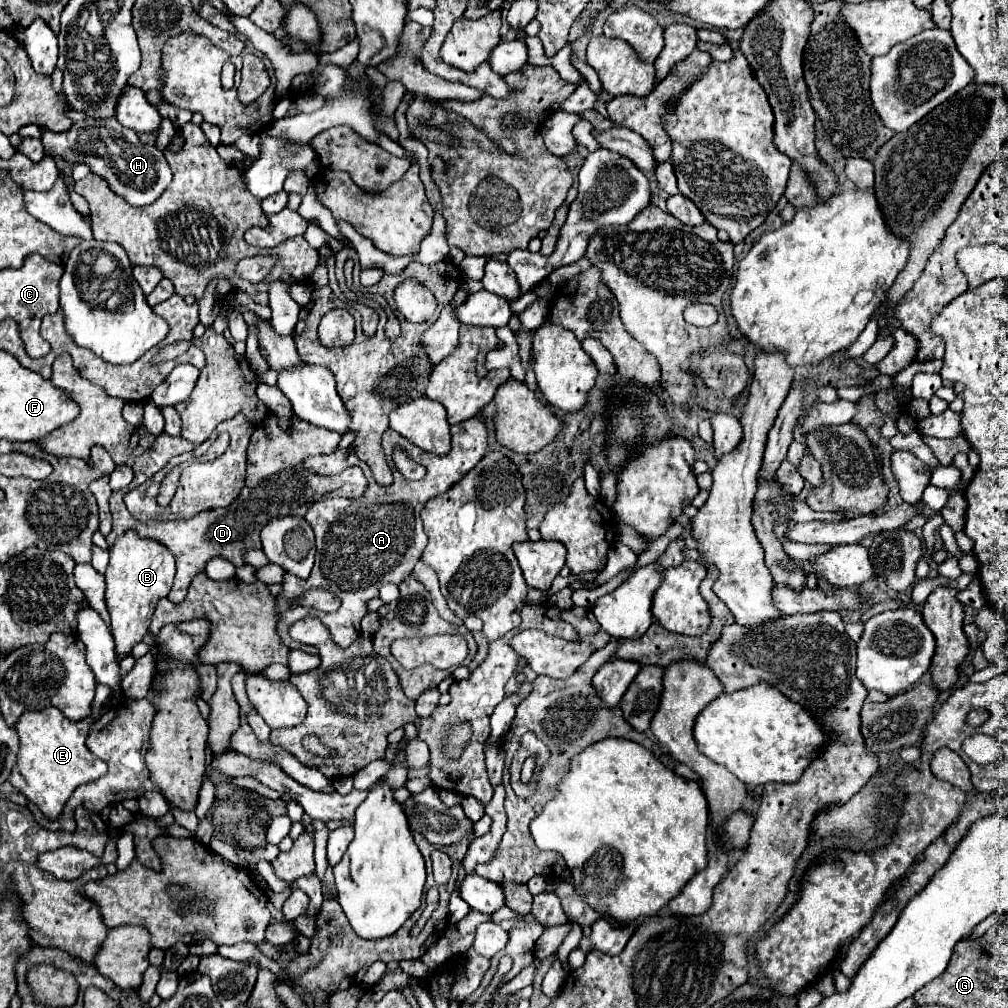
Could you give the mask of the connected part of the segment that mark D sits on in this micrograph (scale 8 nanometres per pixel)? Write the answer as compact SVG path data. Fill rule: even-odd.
M271 417L265 425L257 427L253 437L251 437L249 451L247 451L245 487L241 489L241 495L235 499L235 503L227 511L225 509L203 511L189 521L179 519L179 521L167 521L167 523L159 523L159 521L139 523L127 513L127 507L123 503L123 495L141 485L143 481L151 479L151 475L155 475L159 469L163 469L165 463L173 455L187 453L187 451L195 449L189 441L183 441L181 437L171 437L167 433L161 433L155 439L153 449L147 449L143 455L135 457L135 461L133 461L135 479L125 489L115 491L109 499L111 515L113 515L113 529L107 535L107 545L113 547L115 539L121 537L123 533L127 533L129 529L133 529L139 537L155 539L161 545L165 545L171 551L171 555L175 557L175 563L177 563L175 583L173 583L173 591L169 593L169 599L171 599L171 603L181 603L187 595L191 579L197 573L205 571L207 561L211 561L213 557L223 557L223 559L231 561L235 567L239 567L239 565L243 565L241 549L261 549L259 533L261 533L263 525L267 523L267 519L271 519L271 515L281 513L281 515L303 517L307 513L307 509L311 507L311 503L325 497L325 495L327 497L357 499L365 493L367 481L365 481L363 471L359 467L347 467L345 471L341 471L337 475L323 475L325 481L323 481L321 475L313 475L307 469L303 469L303 457L331 453L331 451L335 451L339 441L341 441L339 433L327 431L323 427L315 427L315 425L311 425L311 423L307 423L299 417L293 417L291 431L285 433L285 431L279 429L277 419ZM327 483L329 483L329 487L333 487L331 493L329 493Z

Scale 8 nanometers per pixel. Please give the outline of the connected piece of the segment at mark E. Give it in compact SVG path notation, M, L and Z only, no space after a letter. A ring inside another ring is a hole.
M55 707L27 711L15 723L15 731L19 735L19 753L9 781L49 819L55 819L61 813L63 805L81 783L95 781L107 773L107 765L91 755L89 749L85 749L91 723L91 719L69 721Z

